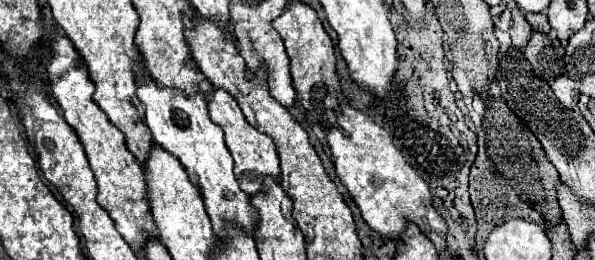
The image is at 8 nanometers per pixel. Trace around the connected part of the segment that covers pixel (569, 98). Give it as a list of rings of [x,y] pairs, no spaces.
[[[561,75],[561,77],[555,79],[555,83],[553,83],[553,93],[555,93],[557,99],[559,99],[565,107],[569,107],[569,109],[573,109],[573,107],[577,105],[577,101],[579,101],[579,87],[577,87],[577,83],[575,83],[573,79],[569,79],[567,75]]]

